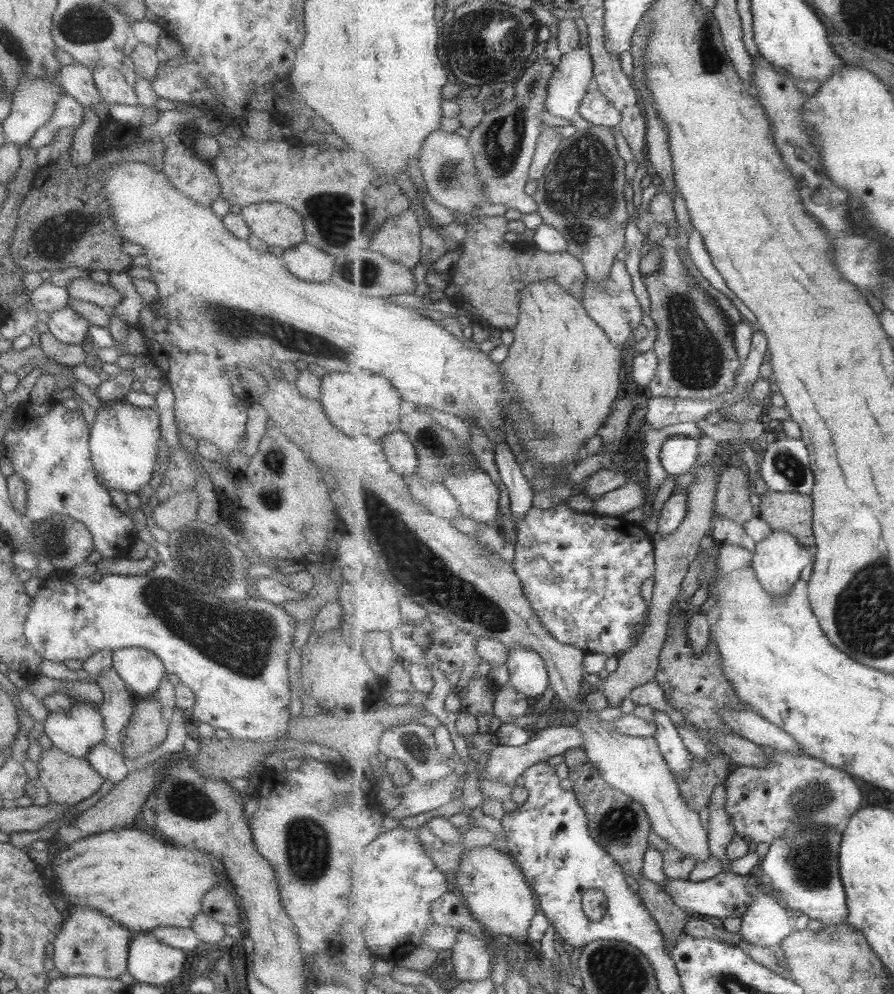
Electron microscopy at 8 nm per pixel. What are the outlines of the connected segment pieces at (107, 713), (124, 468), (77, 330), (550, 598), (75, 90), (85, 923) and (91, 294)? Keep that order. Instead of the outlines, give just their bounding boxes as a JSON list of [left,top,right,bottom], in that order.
[[97,668,137,755],[89,400,160,494],[50,305,90,344],[514,502,656,657],[59,63,103,107],[51,905,140,978],[67,278,123,313]]

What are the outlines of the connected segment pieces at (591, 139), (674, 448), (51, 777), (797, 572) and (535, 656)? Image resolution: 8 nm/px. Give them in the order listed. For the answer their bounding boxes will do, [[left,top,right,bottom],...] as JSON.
[[534,126,630,285],[662,435,700,474],[38,746,103,806],[753,530,815,598],[507,645,551,697]]

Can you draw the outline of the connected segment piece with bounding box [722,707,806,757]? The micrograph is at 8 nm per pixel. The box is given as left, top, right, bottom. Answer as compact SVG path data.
M750 707L746 710L726 710L722 712L722 719L736 731L736 734L756 742L760 747L769 746L776 752L789 751L798 757L806 754L792 734Z

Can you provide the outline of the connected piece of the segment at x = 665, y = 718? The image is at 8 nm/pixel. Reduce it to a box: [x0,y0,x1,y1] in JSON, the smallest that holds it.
[655,710,695,775]

